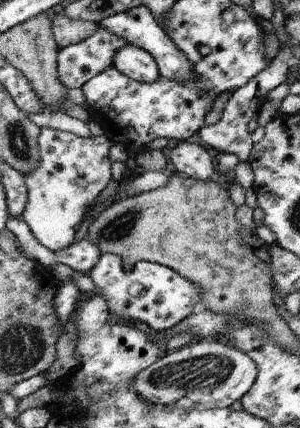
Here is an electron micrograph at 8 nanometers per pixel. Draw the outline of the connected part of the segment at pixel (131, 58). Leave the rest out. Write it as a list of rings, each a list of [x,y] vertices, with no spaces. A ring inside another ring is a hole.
[[[127,43],[113,53],[111,67],[125,77],[141,83],[153,83],[157,77],[160,77],[151,55],[144,49]]]

